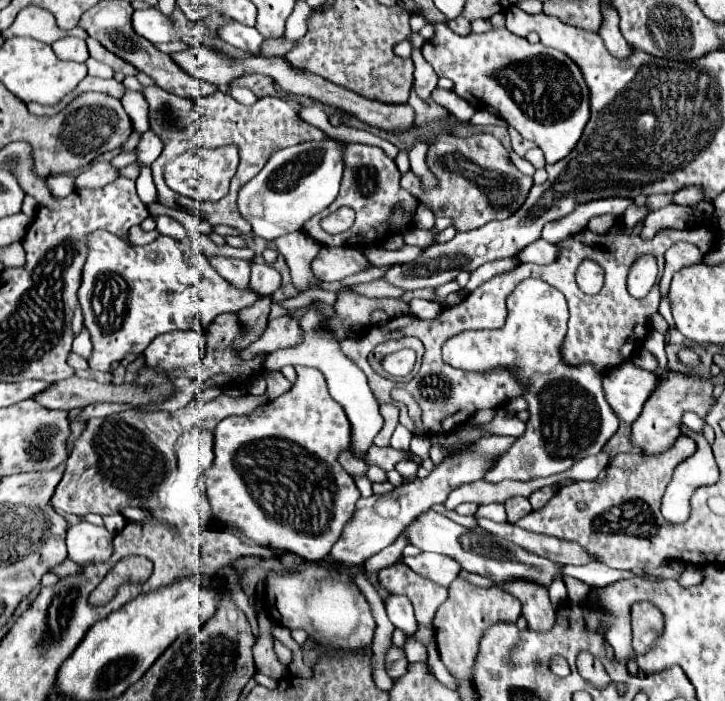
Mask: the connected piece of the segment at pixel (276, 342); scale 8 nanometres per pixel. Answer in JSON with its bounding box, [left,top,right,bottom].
[239,316,303,360]

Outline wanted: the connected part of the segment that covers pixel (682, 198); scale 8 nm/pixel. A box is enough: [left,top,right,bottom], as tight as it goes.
[672,186,703,206]

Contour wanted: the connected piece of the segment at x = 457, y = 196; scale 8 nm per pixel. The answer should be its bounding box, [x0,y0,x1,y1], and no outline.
[401,134,548,232]

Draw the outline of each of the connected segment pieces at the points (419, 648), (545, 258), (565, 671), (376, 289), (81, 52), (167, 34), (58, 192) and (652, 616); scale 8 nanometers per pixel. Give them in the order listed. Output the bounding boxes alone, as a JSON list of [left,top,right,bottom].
[[405,640,427,662],[517,240,561,264],[549,656,571,676],[349,279,405,298],[53,36,89,62],[133,8,175,42],[45,176,75,198],[631,602,663,654]]

